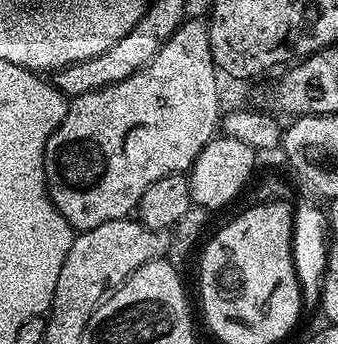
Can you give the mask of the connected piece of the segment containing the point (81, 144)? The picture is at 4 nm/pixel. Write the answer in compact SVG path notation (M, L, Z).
M188 17L151 63L140 71L113 85L74 96L68 102L65 121L57 125L45 145L43 158L47 195L67 224L80 232L97 229L97 225L105 225L105 221L128 218L153 181L161 181L166 175L190 172L201 149L216 138L221 127L219 79L221 75L213 61L207 23Z

